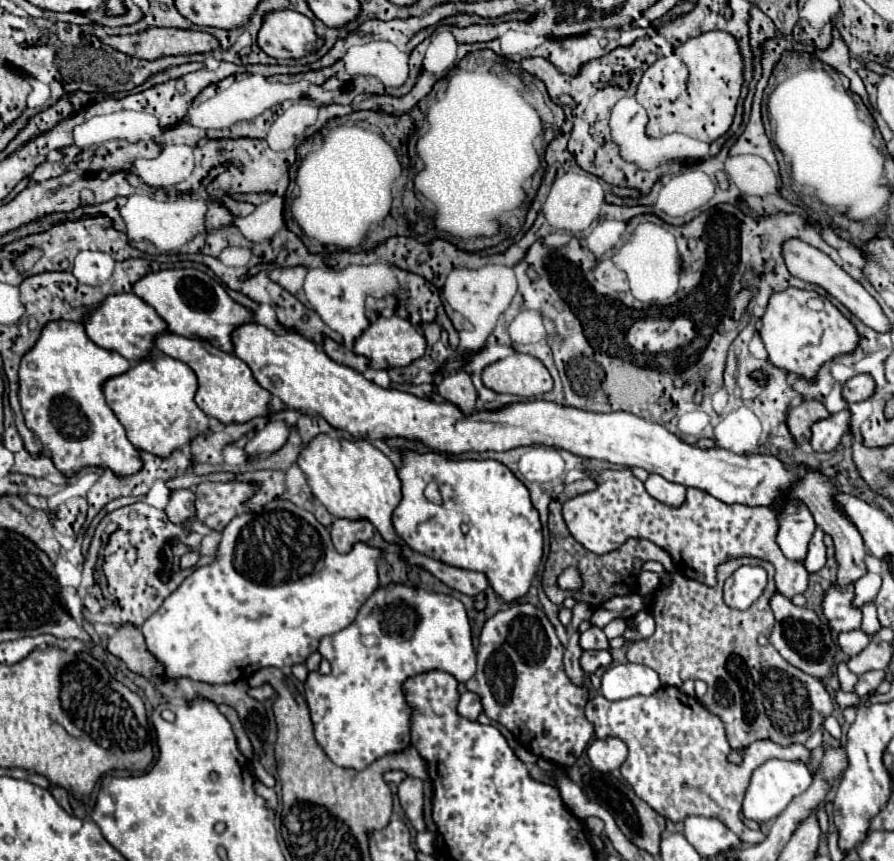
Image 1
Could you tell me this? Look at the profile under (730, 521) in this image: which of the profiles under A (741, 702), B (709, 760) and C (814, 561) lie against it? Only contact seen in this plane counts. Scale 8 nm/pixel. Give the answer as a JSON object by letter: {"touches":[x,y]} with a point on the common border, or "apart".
{"A":{"touches":[769,563]},"B":"apart","C":{"touches":[805,567]}}

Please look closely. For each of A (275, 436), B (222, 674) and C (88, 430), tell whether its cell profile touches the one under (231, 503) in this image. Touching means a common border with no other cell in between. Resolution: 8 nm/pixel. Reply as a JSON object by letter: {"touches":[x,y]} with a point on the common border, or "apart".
{"A":"apart","B":{"touches":[232,519]},"C":"apart"}

